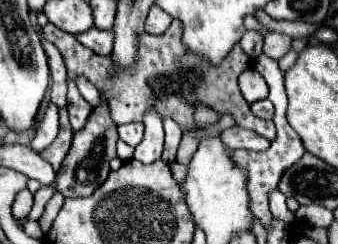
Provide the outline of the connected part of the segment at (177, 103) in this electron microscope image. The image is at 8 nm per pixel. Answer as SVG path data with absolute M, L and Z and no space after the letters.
M173 21L171 27L163 35L141 33L139 35L139 47L137 47L135 65L129 67L129 69L121 69L119 75L113 77L113 73L111 73L111 67L113 67L111 55L103 57L103 55L93 53L91 49L83 47L77 41L75 35L65 33L65 31L57 29L51 23L43 27L43 35L63 55L63 61L65 61L65 67L67 67L67 79L75 81L77 77L85 77L99 91L103 91L107 95L109 113L111 113L111 119L115 121L115 125L141 121L143 111L147 107L155 107L161 113L161 117L171 115L181 127L191 129L193 127L193 103L195 101L203 101L203 103L207 103L209 107L213 107L221 115L231 113L239 127L251 129L251 131L263 135L269 141L275 139L275 125L273 125L273 121L257 119L251 113L249 103L239 93L237 77L245 69L251 67L247 55L241 51L239 45L231 51L231 55L227 55L227 59L219 67L213 67L213 65L205 63L203 59L199 59L199 57L195 57L195 55L191 55L191 53L187 53L183 49L181 23Z

